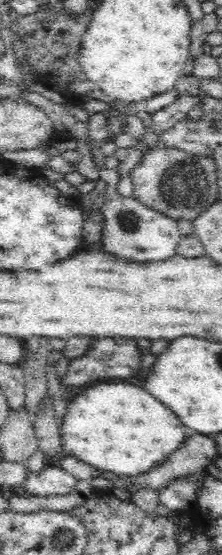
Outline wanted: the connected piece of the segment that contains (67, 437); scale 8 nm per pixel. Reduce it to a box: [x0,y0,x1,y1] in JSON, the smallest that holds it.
[59,383,190,478]

